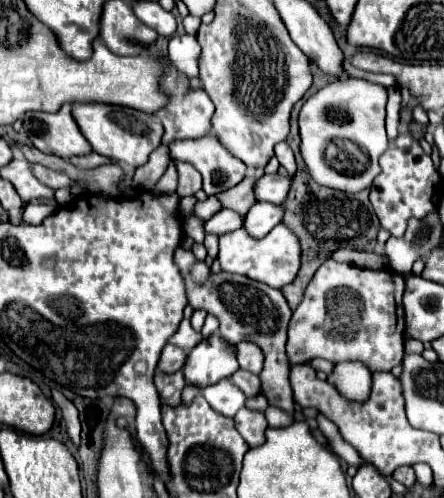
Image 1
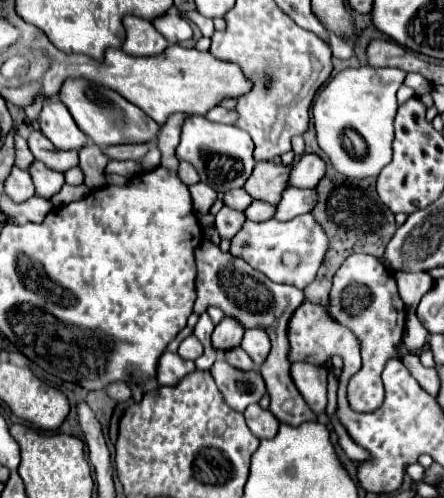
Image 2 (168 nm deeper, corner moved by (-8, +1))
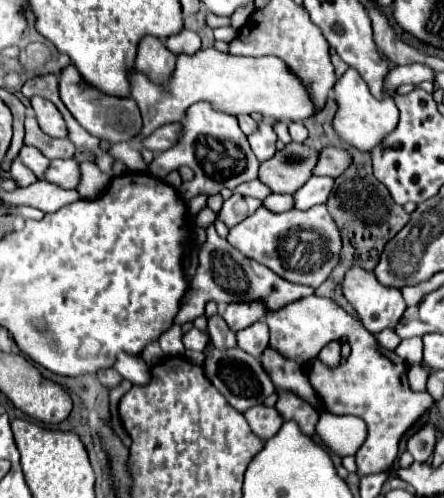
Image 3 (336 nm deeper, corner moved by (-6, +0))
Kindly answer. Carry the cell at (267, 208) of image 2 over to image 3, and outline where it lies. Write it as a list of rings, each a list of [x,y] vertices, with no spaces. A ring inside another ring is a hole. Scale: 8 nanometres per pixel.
[[[270,194],[264,200],[264,208],[268,208],[270,212],[286,212],[292,208],[292,196],[290,194]]]

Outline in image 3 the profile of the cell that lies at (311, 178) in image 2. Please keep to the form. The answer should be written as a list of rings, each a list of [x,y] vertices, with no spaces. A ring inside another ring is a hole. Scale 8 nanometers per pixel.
[[[324,148],[318,154],[318,164],[314,166],[314,176],[340,176],[350,164],[350,156],[342,148]]]

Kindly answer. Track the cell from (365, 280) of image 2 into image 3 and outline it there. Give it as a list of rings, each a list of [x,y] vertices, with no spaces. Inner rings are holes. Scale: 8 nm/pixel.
[[[350,268],[350,272],[346,272],[344,282],[342,282],[342,294],[350,302],[350,306],[356,310],[362,326],[372,334],[378,334],[386,328],[394,330],[406,310],[406,304],[402,300],[400,290],[380,284],[376,280],[376,276],[372,272],[366,272],[364,268]]]

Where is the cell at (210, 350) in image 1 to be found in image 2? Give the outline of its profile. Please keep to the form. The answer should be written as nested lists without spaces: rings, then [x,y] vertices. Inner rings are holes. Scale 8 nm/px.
[[[226,315],[226,317],[216,325],[216,329],[214,329],[214,333],[212,333],[212,343],[214,343],[214,347],[216,347],[218,351],[226,351],[228,347],[240,345],[242,335],[244,335],[242,323],[240,323],[238,319]]]

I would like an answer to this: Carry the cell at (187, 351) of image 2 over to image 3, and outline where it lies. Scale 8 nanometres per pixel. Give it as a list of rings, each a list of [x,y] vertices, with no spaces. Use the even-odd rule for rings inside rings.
[[[192,328],[190,332],[184,334],[184,340],[182,340],[182,342],[184,342],[184,348],[186,348],[186,350],[198,350],[198,352],[202,352],[202,350],[206,348],[208,336],[206,336],[204,332]]]

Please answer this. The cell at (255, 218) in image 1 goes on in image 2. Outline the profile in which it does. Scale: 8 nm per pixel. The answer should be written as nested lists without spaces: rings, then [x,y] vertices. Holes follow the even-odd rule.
[[[288,187],[288,191],[284,191],[282,201],[276,207],[276,215],[274,219],[280,221],[290,221],[298,215],[310,213],[316,207],[316,189],[298,189],[298,187]]]

